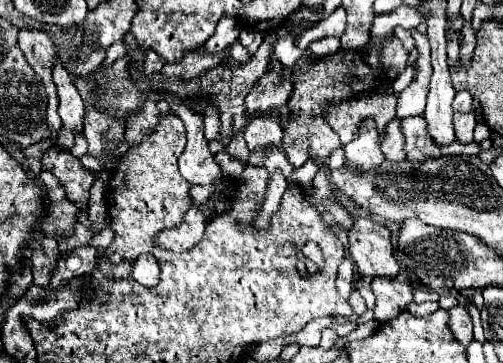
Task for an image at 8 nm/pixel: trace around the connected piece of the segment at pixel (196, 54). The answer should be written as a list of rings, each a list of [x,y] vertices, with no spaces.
[[[206,47],[190,49],[190,51],[184,53],[182,61],[166,63],[162,67],[162,73],[174,75],[174,77],[180,77],[180,79],[194,79],[194,77],[204,73],[204,67],[218,65],[218,61],[222,61],[222,57],[226,57],[226,49],[222,49],[220,53],[208,53]]]

